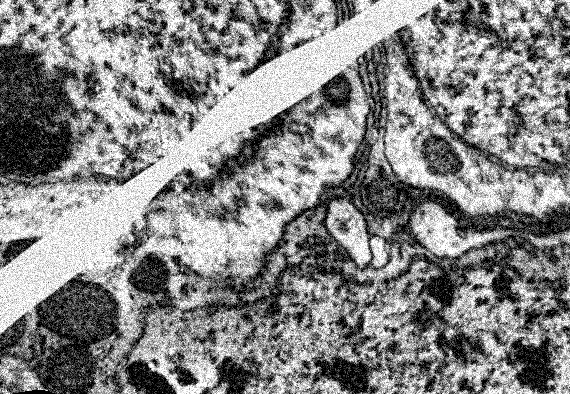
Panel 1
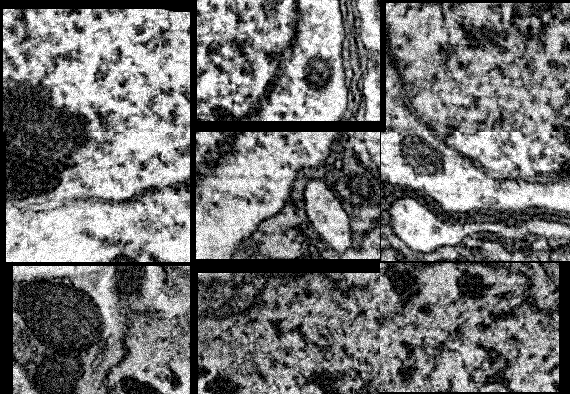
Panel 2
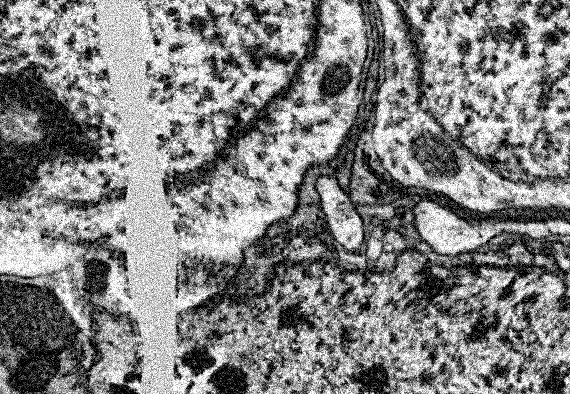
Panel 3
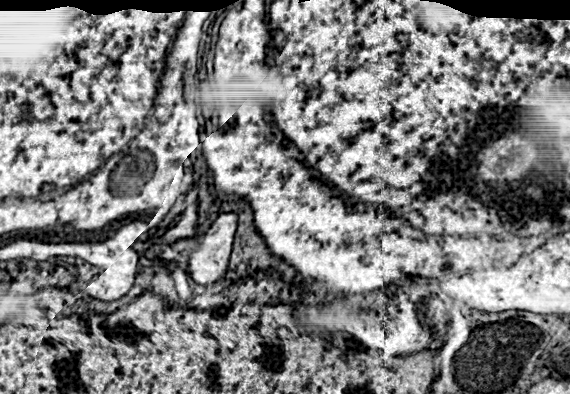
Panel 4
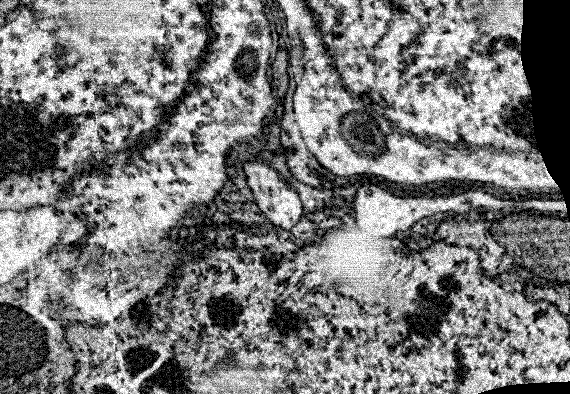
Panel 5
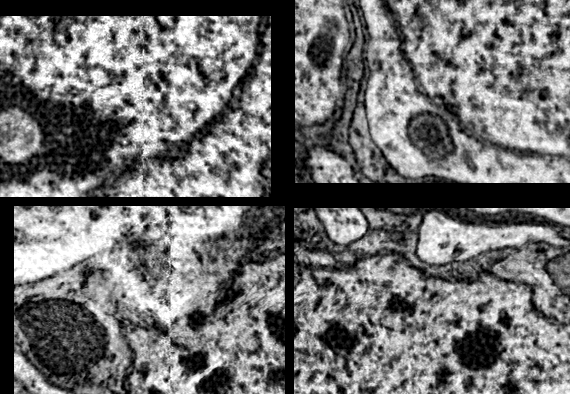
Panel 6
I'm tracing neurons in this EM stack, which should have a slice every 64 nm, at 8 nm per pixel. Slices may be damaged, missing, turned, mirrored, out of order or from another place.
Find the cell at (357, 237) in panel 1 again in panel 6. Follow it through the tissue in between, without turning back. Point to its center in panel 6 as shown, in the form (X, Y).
(343, 221)

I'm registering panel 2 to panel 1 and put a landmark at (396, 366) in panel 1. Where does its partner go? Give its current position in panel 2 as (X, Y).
(377, 373)

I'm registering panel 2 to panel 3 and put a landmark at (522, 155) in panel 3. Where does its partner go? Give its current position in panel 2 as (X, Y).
(511, 153)

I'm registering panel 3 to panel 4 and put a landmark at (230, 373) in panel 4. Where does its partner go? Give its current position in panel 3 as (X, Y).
(326, 331)

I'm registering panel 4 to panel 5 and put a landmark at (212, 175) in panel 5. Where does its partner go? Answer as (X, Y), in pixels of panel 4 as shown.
(270, 220)

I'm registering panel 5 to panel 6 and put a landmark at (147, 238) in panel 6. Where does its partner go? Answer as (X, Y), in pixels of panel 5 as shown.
(83, 237)

